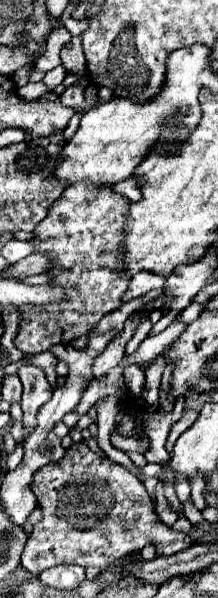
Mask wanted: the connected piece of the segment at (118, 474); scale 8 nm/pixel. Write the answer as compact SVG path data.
M85 441L73 443L59 463L37 469L31 491L39 507L43 505L43 519L29 535L21 565L35 577L45 569L71 563L107 569L149 543L155 543L157 555L173 555L193 543L187 533L179 533L159 519L153 499L133 473L109 457L93 453Z

